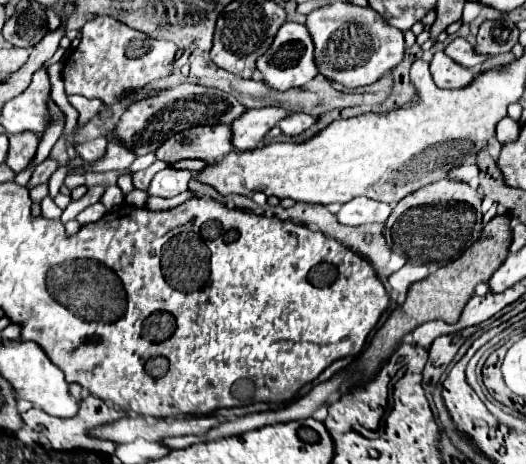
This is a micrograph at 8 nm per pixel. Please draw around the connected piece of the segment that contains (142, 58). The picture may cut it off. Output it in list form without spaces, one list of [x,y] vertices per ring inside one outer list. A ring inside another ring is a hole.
[[[99,16],[89,20],[81,28],[81,42],[67,58],[63,68],[63,82],[67,94],[79,94],[85,98],[99,98],[105,106],[113,106],[123,96],[147,86],[153,80],[173,74],[175,44],[169,40],[155,40],[147,34],[133,30],[111,16]]]

